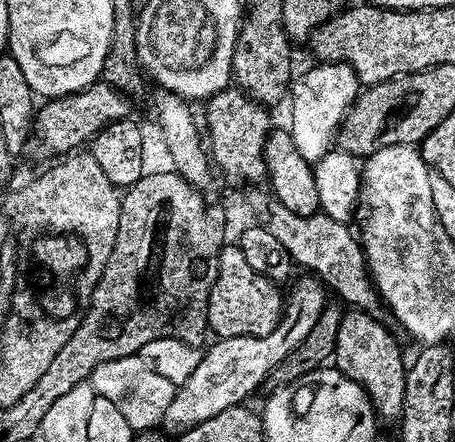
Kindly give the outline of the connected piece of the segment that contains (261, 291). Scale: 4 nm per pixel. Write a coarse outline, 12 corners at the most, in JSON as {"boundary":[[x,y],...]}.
{"boundary":[[225,244],[208,300],[217,338],[266,336],[281,286]]}

